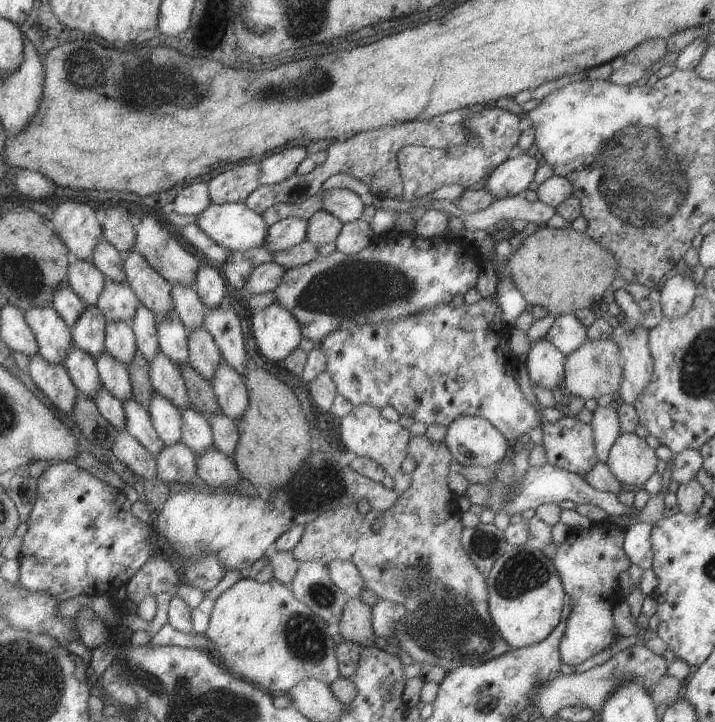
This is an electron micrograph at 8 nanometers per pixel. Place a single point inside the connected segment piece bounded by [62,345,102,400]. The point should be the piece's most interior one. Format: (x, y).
(81, 368)

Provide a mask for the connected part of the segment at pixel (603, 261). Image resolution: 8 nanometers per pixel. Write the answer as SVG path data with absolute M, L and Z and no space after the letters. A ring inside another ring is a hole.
M539 226L535 232L523 237L515 245L514 251L508 257L506 273L513 286L519 290L527 304L543 307L549 314L566 315L581 308L598 309L598 305L606 298L607 287L615 278L615 256L595 240L591 240L587 233L576 232L574 229L554 229Z

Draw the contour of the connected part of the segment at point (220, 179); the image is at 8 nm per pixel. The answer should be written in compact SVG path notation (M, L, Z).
M259 163L235 166L220 172L207 182L209 200L213 204L241 202L260 188Z

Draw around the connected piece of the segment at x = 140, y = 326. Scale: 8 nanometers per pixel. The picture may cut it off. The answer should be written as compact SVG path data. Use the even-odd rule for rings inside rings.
M140 304L135 308L135 314L133 314L133 320L130 323L137 351L147 362L151 362L159 354L156 321L155 316Z

